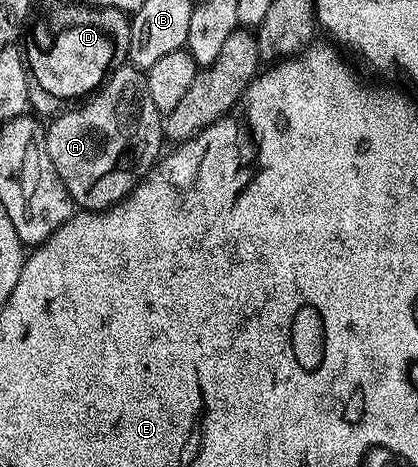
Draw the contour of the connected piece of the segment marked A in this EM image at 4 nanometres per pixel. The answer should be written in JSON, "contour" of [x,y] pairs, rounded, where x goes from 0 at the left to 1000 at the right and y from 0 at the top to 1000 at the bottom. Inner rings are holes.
{"contour":[[[306,133],[292,137],[292,146],[280,141],[263,152],[251,178],[211,212],[167,229],[175,231],[167,240],[132,251],[103,283],[103,315],[122,338],[122,355],[132,355],[132,373],[141,373],[167,430],[177,439],[194,437],[184,441],[203,450],[263,445],[306,420],[390,325],[390,242],[371,227],[371,218],[361,218],[361,193],[352,193],[347,154]]]}

